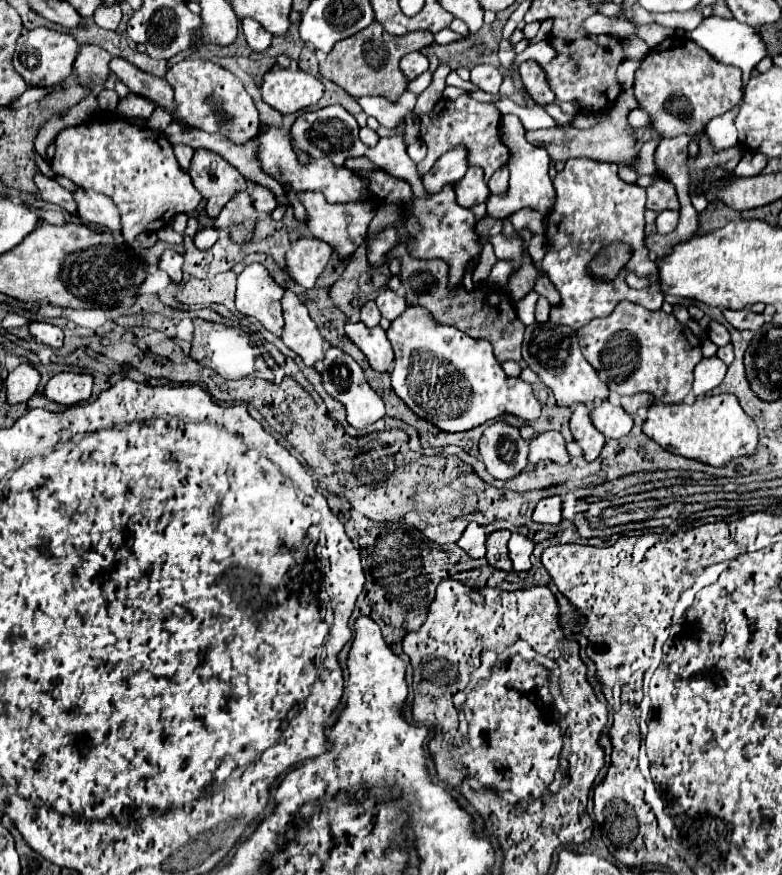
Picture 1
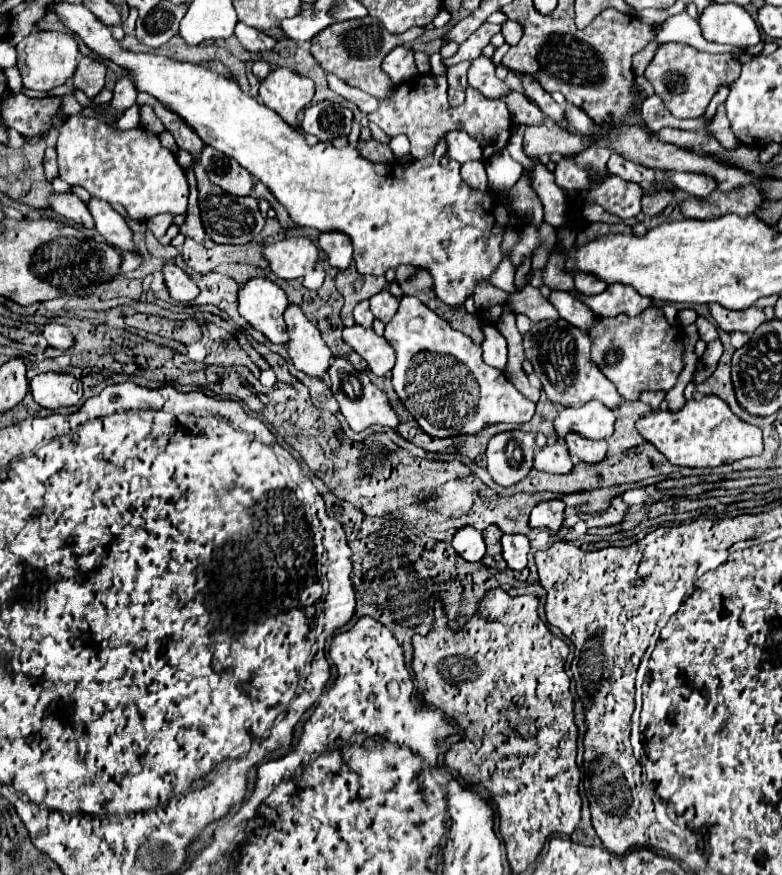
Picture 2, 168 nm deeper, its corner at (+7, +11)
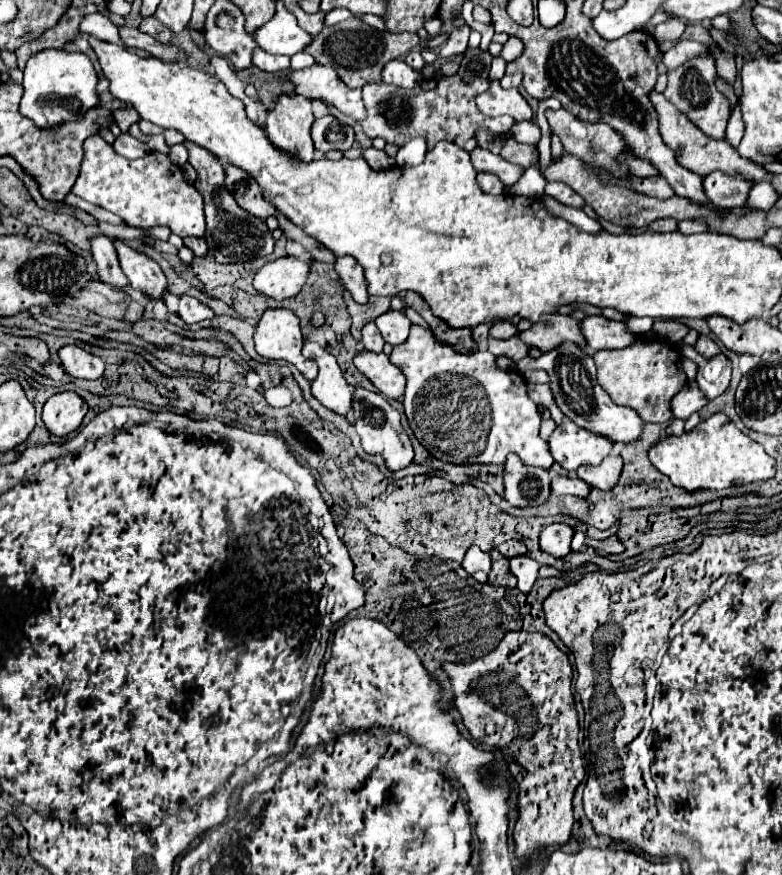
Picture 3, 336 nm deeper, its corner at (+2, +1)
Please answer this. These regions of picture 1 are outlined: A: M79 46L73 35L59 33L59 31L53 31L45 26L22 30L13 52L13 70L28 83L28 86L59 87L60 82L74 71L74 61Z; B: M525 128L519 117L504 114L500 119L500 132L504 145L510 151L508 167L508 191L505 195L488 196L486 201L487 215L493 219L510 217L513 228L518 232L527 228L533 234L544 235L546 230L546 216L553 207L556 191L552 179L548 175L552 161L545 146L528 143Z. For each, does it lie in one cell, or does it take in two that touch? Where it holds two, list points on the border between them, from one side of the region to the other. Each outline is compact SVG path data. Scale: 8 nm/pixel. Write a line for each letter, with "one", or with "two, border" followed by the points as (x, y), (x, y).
A: one
B: two, border (509, 216), (523, 207), (533, 208), (545, 216)

